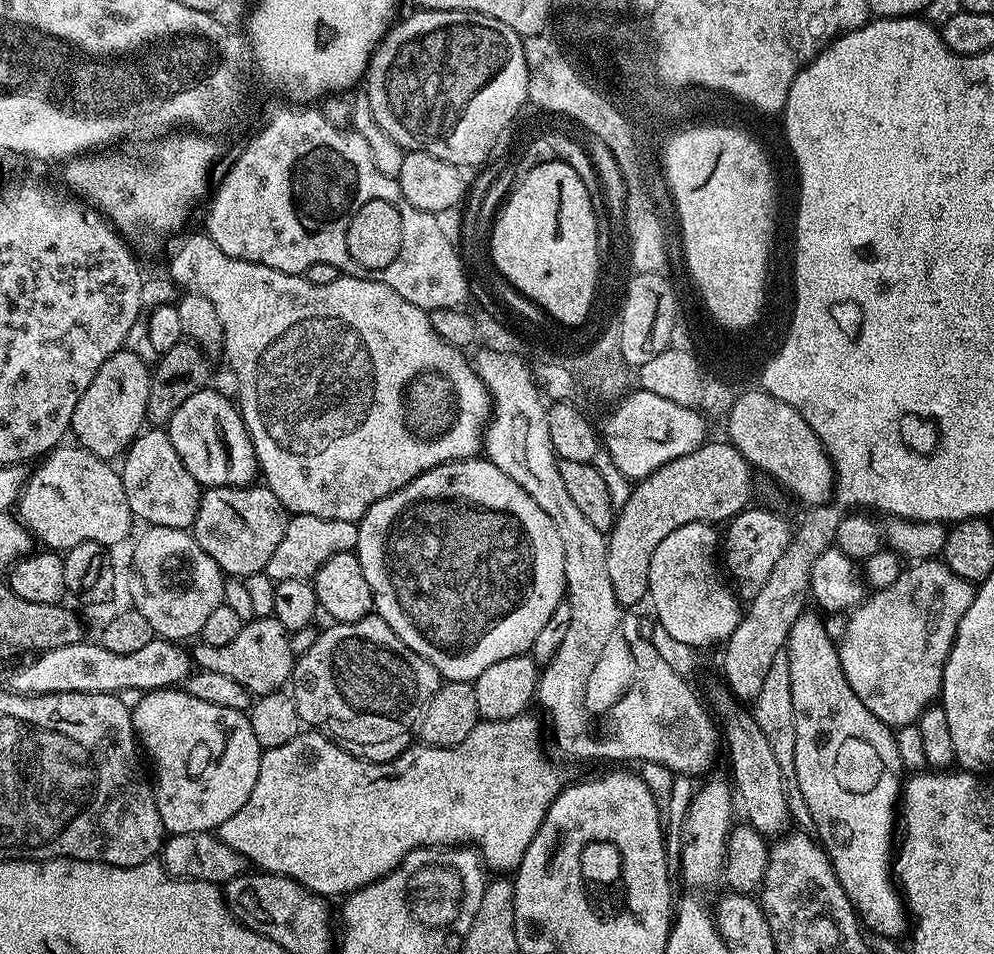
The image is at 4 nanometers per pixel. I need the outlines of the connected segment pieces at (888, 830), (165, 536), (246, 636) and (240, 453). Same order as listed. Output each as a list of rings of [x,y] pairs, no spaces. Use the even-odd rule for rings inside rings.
[[[805,610],[794,622],[794,626],[788,635],[786,649],[789,656],[790,690],[793,692],[793,722],[794,734],[796,735],[794,770],[797,774],[798,790],[802,790],[802,795],[806,798],[806,804],[810,808],[810,814],[813,815],[815,835],[832,862],[832,869],[836,872],[842,890],[846,890],[850,902],[856,907],[856,914],[861,925],[870,932],[871,930],[874,931],[877,937],[900,938],[903,932],[905,935],[906,929],[909,927],[910,917],[901,893],[898,891],[897,881],[894,879],[892,831],[895,828],[897,831],[898,828],[898,801],[902,796],[902,781],[906,776],[906,769],[902,766],[902,758],[898,758],[898,742],[896,741],[895,731],[889,728],[887,724],[883,724],[878,718],[874,718],[874,714],[870,714],[870,710],[866,710],[866,706],[862,706],[862,702],[854,694],[854,690],[850,690],[850,682],[846,682],[846,674],[842,670],[837,641],[834,642],[828,637],[827,626],[818,617],[811,616],[811,611]]]
[[[151,526],[143,530],[140,541],[132,548],[132,573],[128,576],[131,607],[150,621],[159,639],[188,642],[184,640],[199,637],[206,618],[223,601],[224,573],[218,562],[198,546],[191,531]]]
[[[273,615],[258,616],[245,622],[230,646],[210,646],[203,642],[197,645],[190,652],[197,669],[226,674],[256,698],[281,691],[291,681],[292,668],[297,662],[290,650],[290,633]]]
[[[214,388],[202,389],[174,410],[166,425],[168,437],[174,442],[174,450],[178,450],[178,458],[182,458],[182,466],[186,466],[204,488],[249,487],[258,476],[256,451],[239,407]]]

